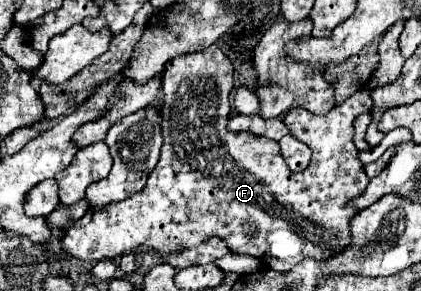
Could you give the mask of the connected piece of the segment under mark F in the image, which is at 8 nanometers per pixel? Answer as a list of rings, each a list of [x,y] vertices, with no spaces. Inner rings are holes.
[[[213,45],[213,47],[207,47],[203,51],[197,51],[197,53],[185,53],[185,55],[179,55],[175,59],[171,59],[163,71],[163,107],[161,107],[161,131],[163,131],[163,147],[161,147],[161,157],[157,161],[157,167],[155,171],[151,171],[149,175],[149,183],[145,187],[145,191],[139,191],[135,193],[131,199],[123,201],[123,203],[115,203],[111,207],[105,207],[103,211],[87,211],[81,219],[73,221],[73,225],[69,227],[69,231],[65,233],[63,237],[63,249],[69,253],[69,255],[75,255],[83,261],[99,261],[99,259],[113,259],[113,257],[119,257],[127,251],[131,251],[133,247],[151,247],[159,253],[173,253],[173,251],[183,251],[183,249],[189,249],[189,247],[197,247],[199,243],[211,239],[211,237],[219,237],[231,253],[235,255],[251,255],[255,259],[261,261],[263,267],[267,269],[275,269],[275,271],[287,271],[291,269],[293,265],[297,265],[299,261],[311,257],[311,259],[327,259],[331,255],[337,255],[339,251],[343,251],[345,243],[349,243],[349,231],[347,231],[347,223],[351,219],[351,215],[357,213],[357,209],[353,207],[347,207],[347,201],[353,199],[355,195],[359,195],[359,191],[363,191],[363,187],[367,187],[369,183],[369,177],[365,175],[363,171],[363,165],[357,157],[357,149],[353,145],[353,119],[361,113],[367,113],[371,111],[371,97],[369,97],[369,87],[363,87],[359,89],[355,95],[351,95],[345,103],[341,105],[335,105],[327,115],[313,115],[309,113],[307,109],[291,109],[289,113],[285,113],[283,121],[285,125],[289,127],[291,135],[299,141],[305,141],[305,145],[311,147],[313,151],[313,157],[311,157],[311,163],[305,171],[301,173],[293,173],[289,171],[289,167],[285,167],[283,163],[283,157],[279,155],[279,145],[277,141],[269,141],[269,139],[263,139],[263,137],[257,137],[257,135],[251,135],[251,133],[231,133],[227,131],[227,119],[229,119],[229,93],[233,89],[233,65],[231,61],[223,55],[223,51]]]

